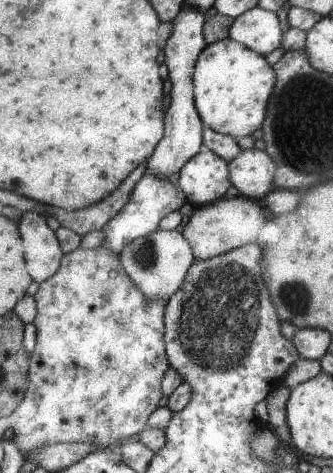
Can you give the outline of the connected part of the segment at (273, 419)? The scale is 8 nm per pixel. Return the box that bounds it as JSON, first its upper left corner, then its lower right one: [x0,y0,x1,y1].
[265,383,294,447]

